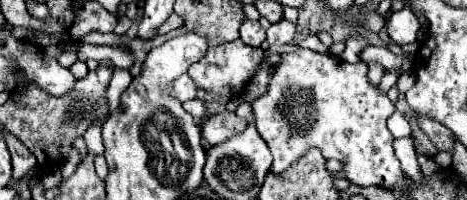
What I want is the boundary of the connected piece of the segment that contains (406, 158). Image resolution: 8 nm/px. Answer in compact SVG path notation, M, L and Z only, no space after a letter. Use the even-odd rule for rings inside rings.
M407 136L407 138L397 138L397 140L395 140L395 154L397 154L399 162L401 162L401 168L403 168L405 176L411 178L415 184L421 184L423 172L421 172L421 168L419 168L417 152L415 152L413 142L411 142L409 136Z

